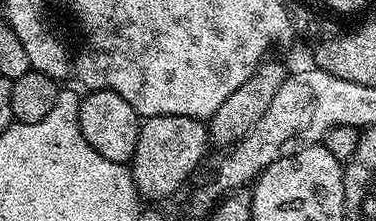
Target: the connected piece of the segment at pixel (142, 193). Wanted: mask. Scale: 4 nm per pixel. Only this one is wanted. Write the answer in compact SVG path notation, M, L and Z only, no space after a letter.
M172 114L145 117L139 123L136 150L128 165L139 197L146 202L162 202L158 200L176 195L203 160L208 146L209 129L201 120Z

